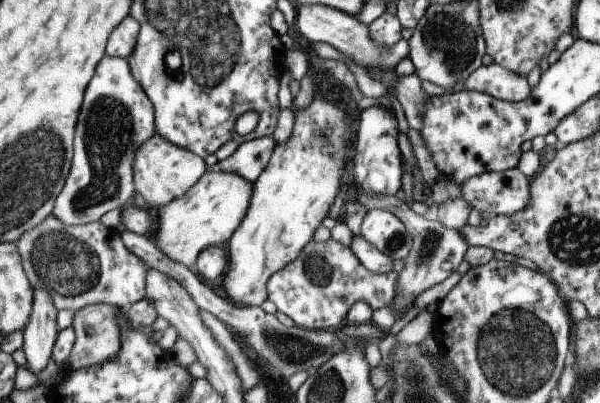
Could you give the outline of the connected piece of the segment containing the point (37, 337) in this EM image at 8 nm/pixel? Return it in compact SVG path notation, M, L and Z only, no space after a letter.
M33 290L31 310L23 327L21 348L28 371L34 375L37 375L51 358L51 349L57 336L56 312L51 297L44 290Z

